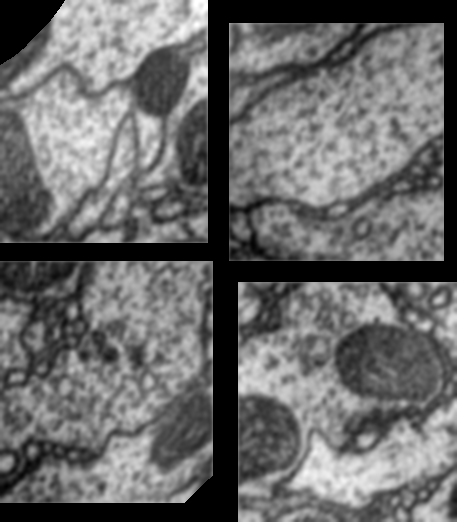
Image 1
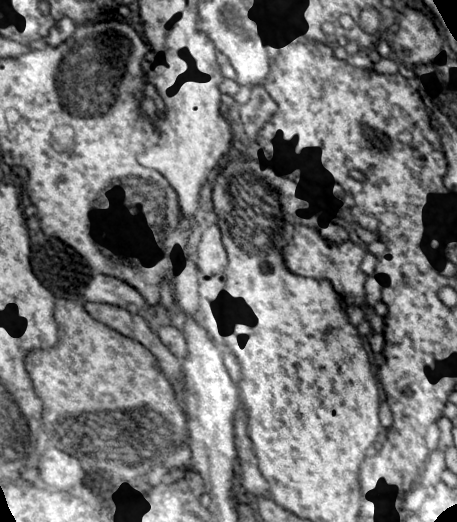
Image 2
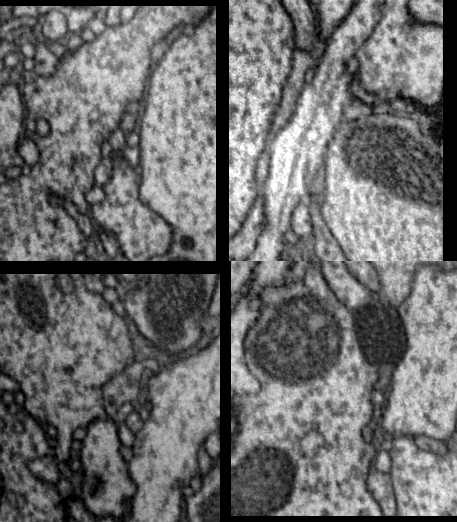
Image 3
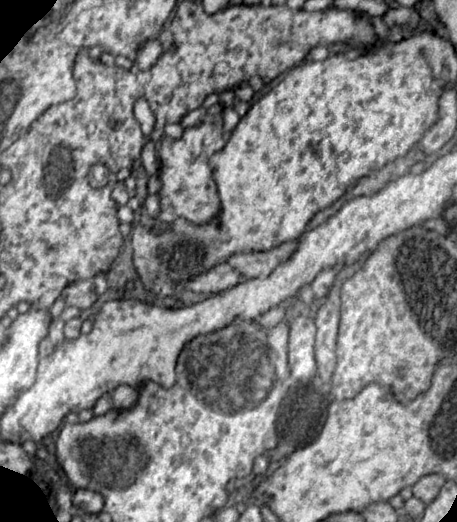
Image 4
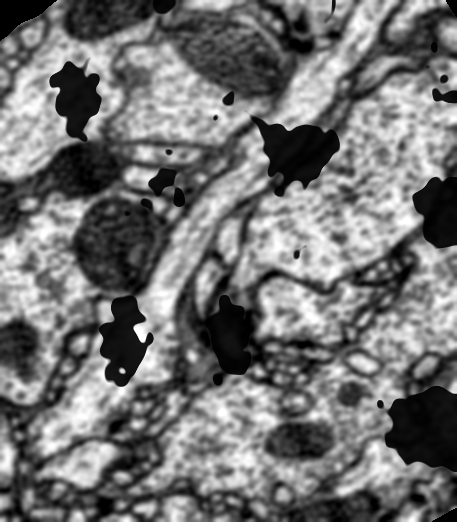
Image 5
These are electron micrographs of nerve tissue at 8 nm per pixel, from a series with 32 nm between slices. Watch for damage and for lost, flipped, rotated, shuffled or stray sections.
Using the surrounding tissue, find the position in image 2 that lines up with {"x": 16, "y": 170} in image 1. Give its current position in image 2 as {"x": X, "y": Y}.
{"x": 111, "y": 429}

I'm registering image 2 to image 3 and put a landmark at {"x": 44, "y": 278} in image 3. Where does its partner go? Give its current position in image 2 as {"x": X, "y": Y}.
{"x": 378, "y": 169}

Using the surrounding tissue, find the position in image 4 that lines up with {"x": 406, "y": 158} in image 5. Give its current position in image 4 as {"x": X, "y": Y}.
{"x": 354, "y": 98}

